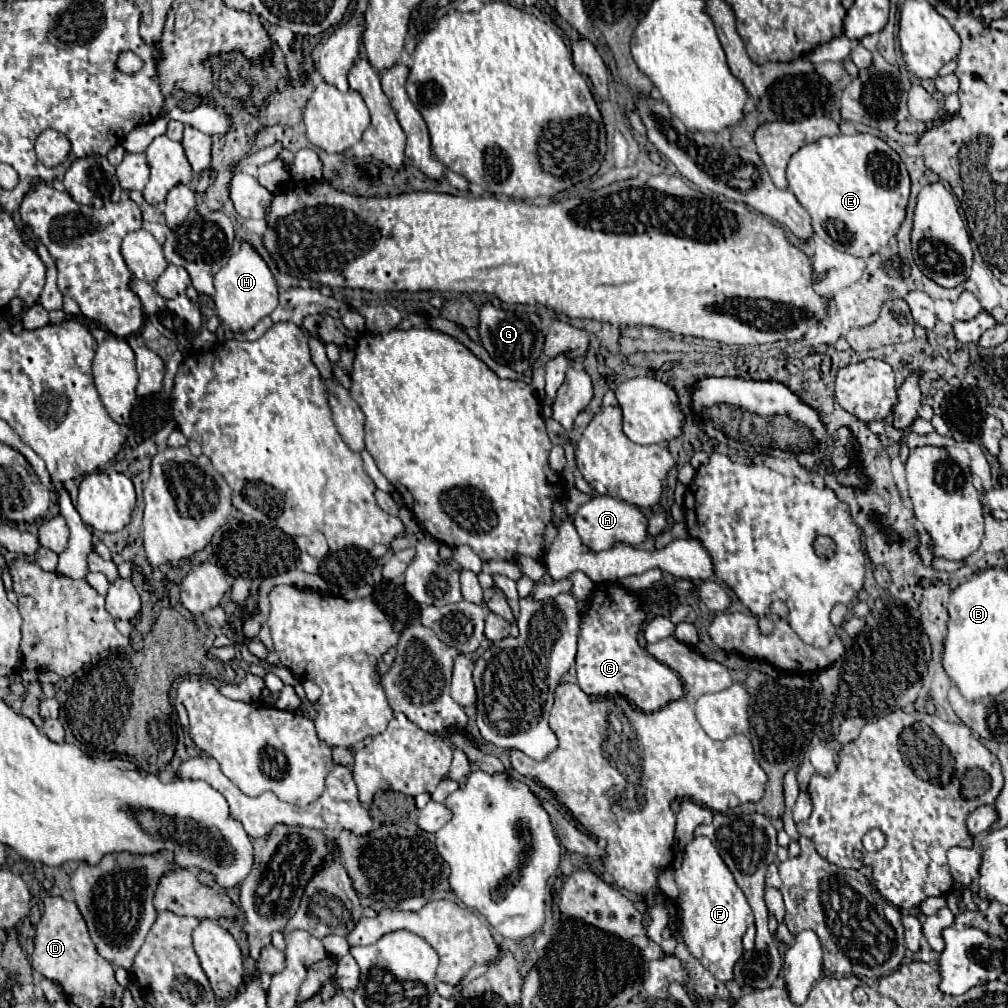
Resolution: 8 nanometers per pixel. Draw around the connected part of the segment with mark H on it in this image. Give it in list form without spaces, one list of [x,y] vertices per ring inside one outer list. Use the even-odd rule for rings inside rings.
[[[241,244],[241,248],[229,258],[227,266],[223,266],[215,276],[215,310],[221,320],[221,326],[231,332],[247,332],[261,318],[269,316],[273,308],[277,308],[277,284],[263,262],[263,258],[249,246]]]

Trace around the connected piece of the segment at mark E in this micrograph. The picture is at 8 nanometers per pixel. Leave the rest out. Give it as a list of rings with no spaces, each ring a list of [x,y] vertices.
[[[839,134],[803,146],[789,160],[787,182],[809,212],[815,234],[857,258],[869,258],[897,234],[905,220],[911,188],[899,154],[871,134]]]

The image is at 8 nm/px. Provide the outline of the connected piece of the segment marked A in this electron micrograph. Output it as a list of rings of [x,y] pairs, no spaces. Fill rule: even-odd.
[[[595,496],[583,506],[573,516],[573,524],[581,536],[581,542],[591,550],[591,552],[603,552],[613,548],[615,544],[629,544],[629,546],[639,546],[647,538],[647,518],[631,504],[617,500],[613,496]]]

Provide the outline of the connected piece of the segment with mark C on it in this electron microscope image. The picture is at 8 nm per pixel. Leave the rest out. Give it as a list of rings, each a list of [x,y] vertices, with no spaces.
[[[615,582],[597,584],[587,612],[581,616],[581,636],[577,650],[577,682],[589,696],[621,694],[643,712],[653,712],[685,696],[681,678],[667,664],[655,660],[637,642],[637,632],[645,620],[635,596]]]

